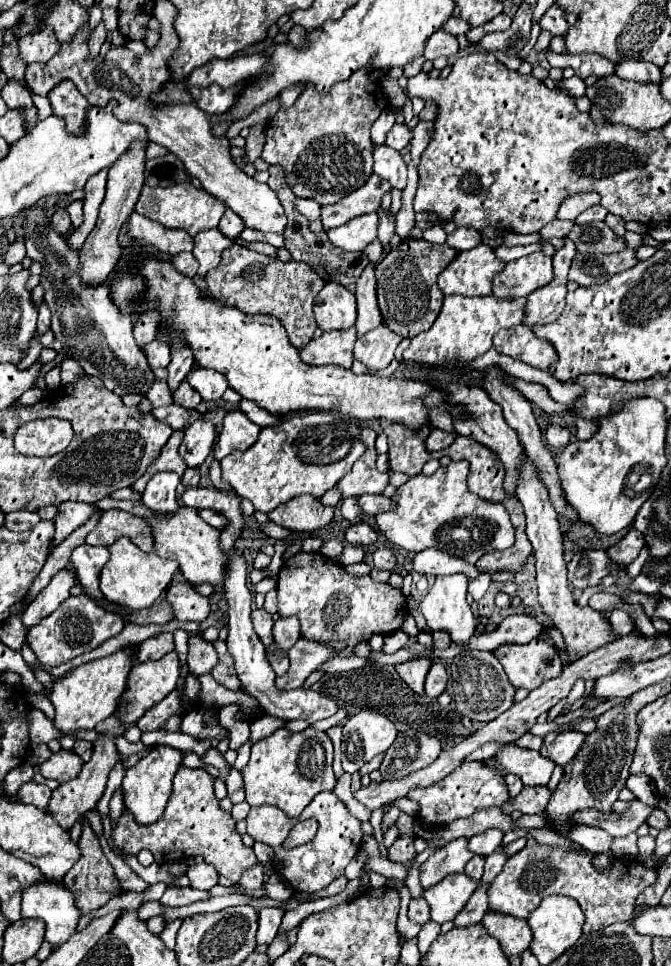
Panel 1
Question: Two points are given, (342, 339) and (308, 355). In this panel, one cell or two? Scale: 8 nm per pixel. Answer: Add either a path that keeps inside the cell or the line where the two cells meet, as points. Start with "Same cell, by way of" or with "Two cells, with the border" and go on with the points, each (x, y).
Same cell, by way of (317, 350)

